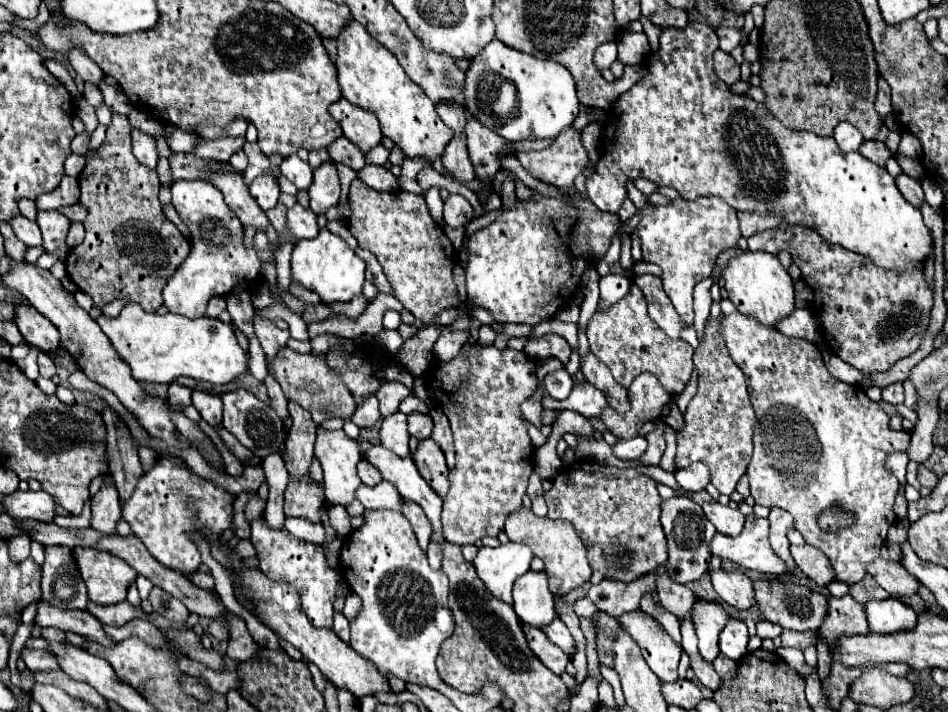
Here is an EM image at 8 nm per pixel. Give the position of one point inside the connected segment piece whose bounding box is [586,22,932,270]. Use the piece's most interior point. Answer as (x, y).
(681, 126)

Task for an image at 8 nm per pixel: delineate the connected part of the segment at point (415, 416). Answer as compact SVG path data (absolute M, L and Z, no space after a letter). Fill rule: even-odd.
M412 412L408 414L408 430L412 436L424 440L430 438L432 434L432 418L430 414L422 414L422 412Z

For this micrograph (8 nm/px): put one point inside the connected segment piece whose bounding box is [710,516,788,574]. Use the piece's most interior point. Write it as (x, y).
(751, 548)

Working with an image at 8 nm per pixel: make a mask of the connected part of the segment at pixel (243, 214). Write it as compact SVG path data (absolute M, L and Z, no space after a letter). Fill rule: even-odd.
M210 172L210 176L206 176L206 180L210 184L214 184L226 204L230 206L230 210L240 218L240 222L244 226L254 226L254 228L260 228L260 230L266 230L268 226L268 218L266 218L266 212L256 204L256 200L250 196L250 190L244 182L244 176L238 174L238 172Z

